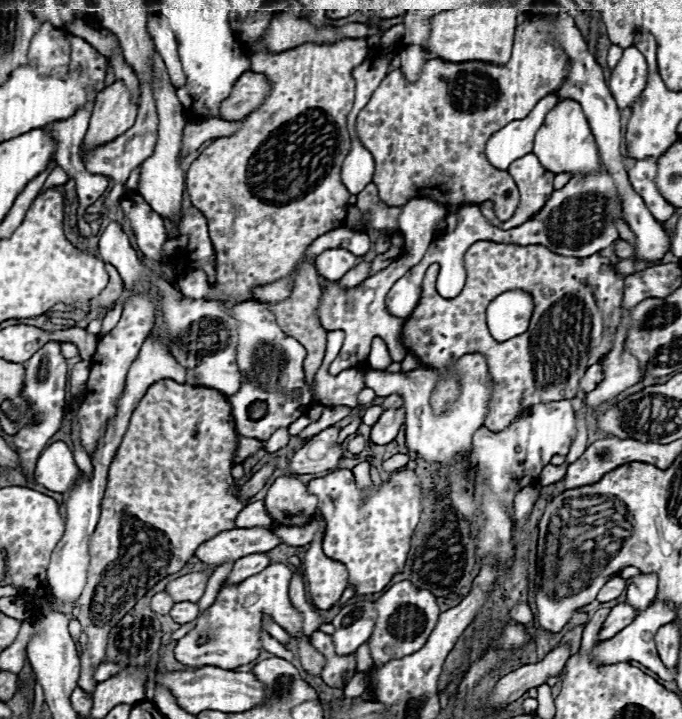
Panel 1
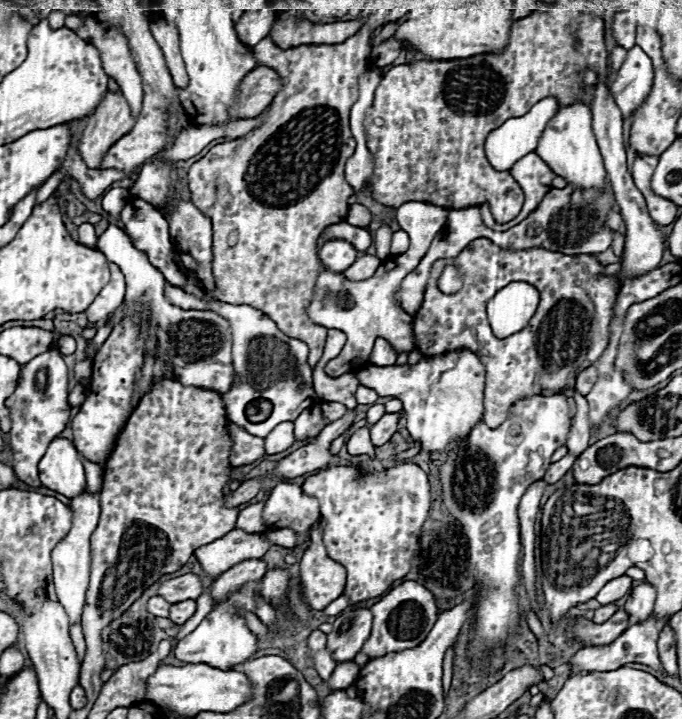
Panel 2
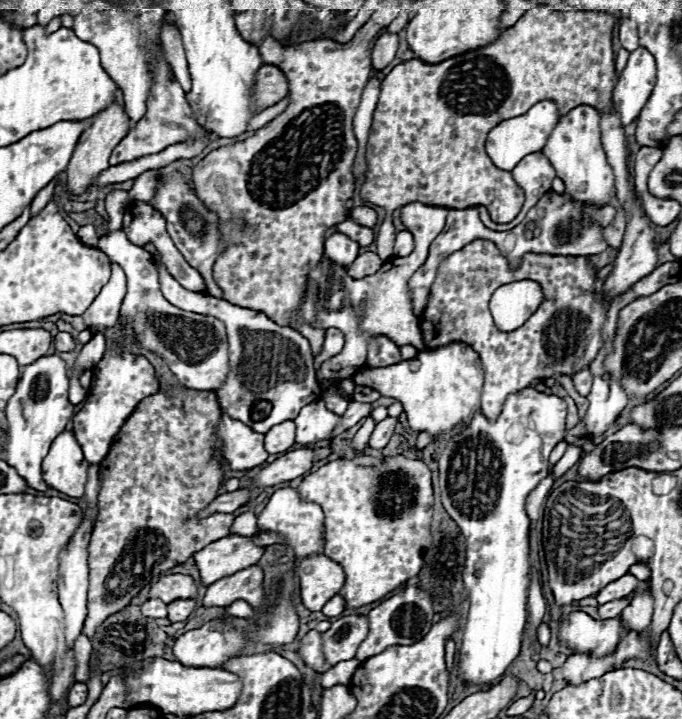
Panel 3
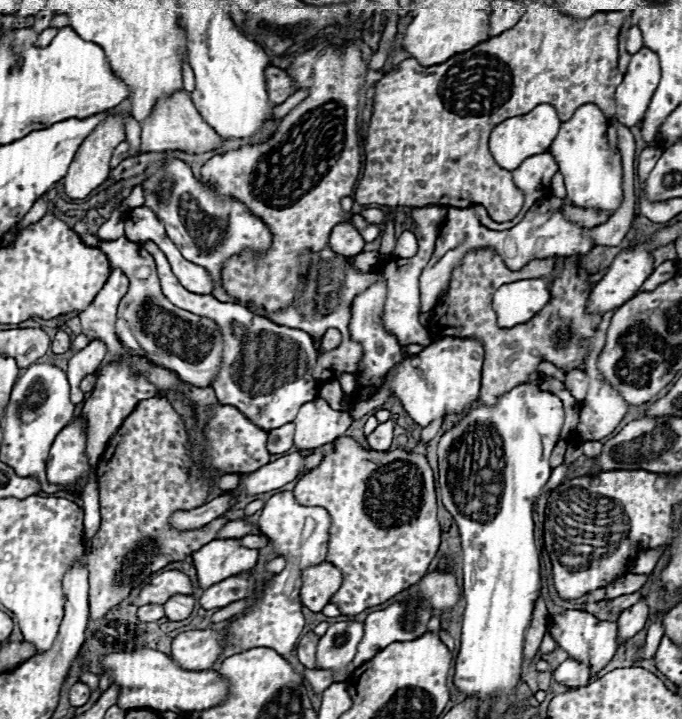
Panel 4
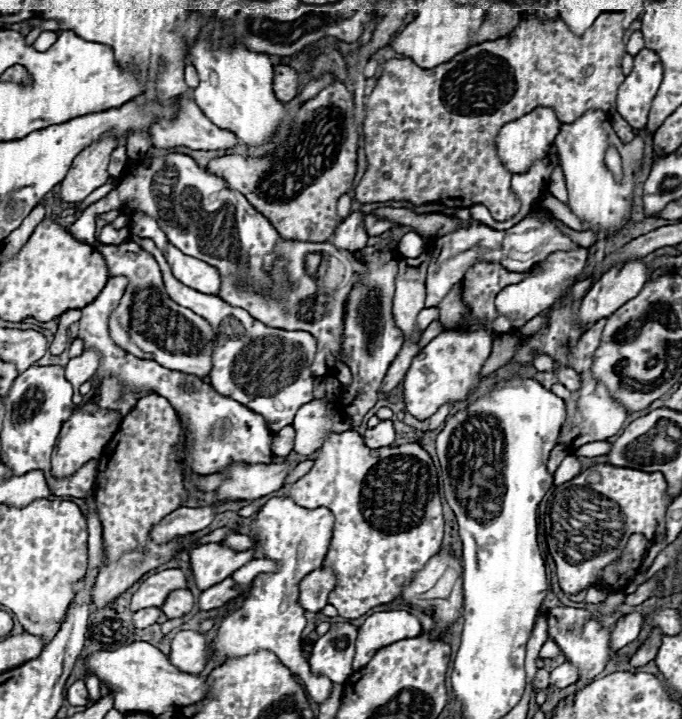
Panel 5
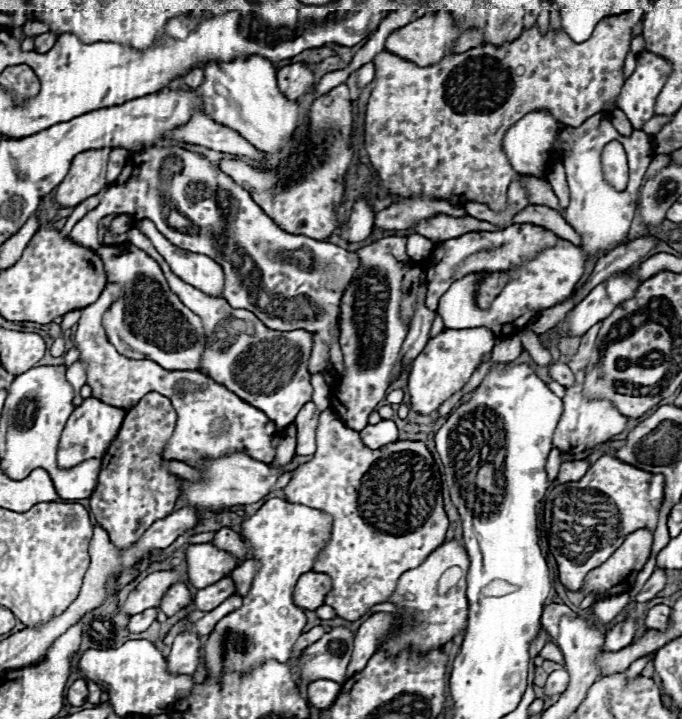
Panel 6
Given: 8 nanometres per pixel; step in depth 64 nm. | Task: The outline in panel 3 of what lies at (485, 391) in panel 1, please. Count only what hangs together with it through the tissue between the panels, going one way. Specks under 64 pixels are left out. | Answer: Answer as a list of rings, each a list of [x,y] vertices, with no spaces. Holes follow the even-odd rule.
[[[448,344],[436,350],[424,350],[412,360],[386,368],[358,370],[352,378],[360,386],[370,386],[382,396],[402,402],[410,430],[428,432],[438,442],[442,442],[448,432],[462,430],[456,426],[468,424],[480,412],[484,370],[478,352],[474,352],[468,344]]]

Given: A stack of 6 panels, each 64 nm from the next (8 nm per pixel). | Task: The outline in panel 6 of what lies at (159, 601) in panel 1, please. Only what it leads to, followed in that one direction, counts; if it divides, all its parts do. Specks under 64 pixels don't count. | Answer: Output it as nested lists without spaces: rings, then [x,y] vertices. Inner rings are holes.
[[[148,608],[148,610],[140,612],[140,614],[130,616],[130,624],[128,624],[130,632],[144,632],[156,620],[156,614],[158,614],[156,608]]]

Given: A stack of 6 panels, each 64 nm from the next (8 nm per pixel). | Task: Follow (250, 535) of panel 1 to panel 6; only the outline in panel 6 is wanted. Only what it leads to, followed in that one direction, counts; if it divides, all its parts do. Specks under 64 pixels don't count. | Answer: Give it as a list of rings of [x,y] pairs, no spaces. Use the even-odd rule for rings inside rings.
[[[190,544],[186,550],[188,578],[198,590],[202,590],[226,578],[234,568],[238,568],[248,558],[250,556],[236,560],[230,552],[220,550],[214,544]]]

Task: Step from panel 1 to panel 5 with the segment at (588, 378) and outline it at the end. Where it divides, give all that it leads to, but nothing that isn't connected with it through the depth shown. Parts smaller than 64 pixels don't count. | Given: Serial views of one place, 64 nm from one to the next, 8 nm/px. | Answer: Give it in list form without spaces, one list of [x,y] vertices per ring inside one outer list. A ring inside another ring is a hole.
[[[558,366],[554,372],[556,372],[556,376],[558,376],[560,384],[564,384],[564,386],[566,386],[570,392],[576,392],[576,390],[580,390],[580,386],[582,386],[582,378],[578,376],[578,372],[576,372],[576,370]]]

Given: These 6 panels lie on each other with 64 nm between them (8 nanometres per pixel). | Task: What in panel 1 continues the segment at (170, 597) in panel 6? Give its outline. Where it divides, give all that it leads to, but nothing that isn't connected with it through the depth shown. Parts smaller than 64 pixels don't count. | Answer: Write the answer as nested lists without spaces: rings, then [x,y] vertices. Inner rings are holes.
[[[176,602],[170,610],[170,616],[174,622],[178,624],[186,624],[186,622],[192,622],[196,620],[198,616],[198,604],[196,602]]]

